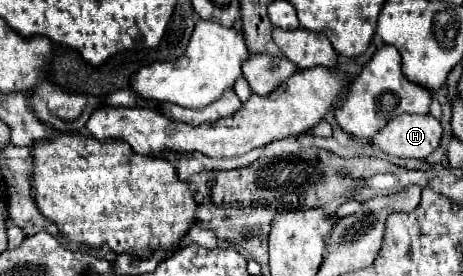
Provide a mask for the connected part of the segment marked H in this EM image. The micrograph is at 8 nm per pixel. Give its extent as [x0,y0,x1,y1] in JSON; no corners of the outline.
[372,114,442,158]

